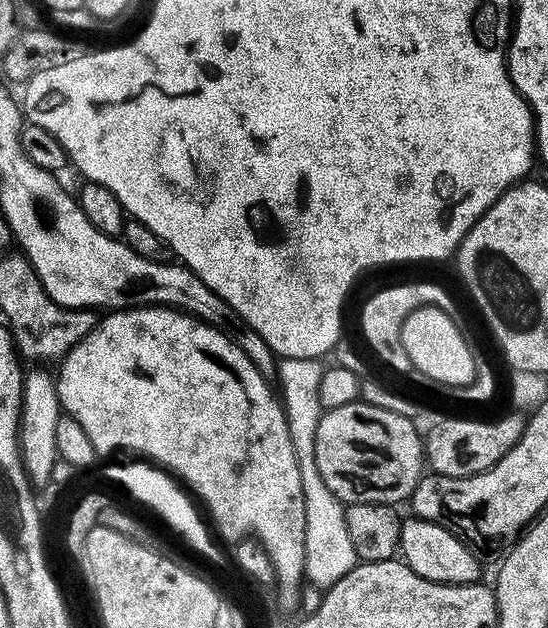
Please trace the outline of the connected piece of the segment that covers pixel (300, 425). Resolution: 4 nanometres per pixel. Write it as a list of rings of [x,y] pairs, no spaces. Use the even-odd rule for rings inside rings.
[[[284,357],[278,362],[276,385],[280,390],[282,408],[286,411],[286,422],[296,451],[296,463],[300,467],[300,483],[304,487],[304,519],[306,520],[306,575],[305,580],[318,585],[323,591],[335,585],[348,571],[359,564],[352,539],[348,539],[346,506],[338,496],[320,479],[316,467],[316,427],[323,415],[322,404],[318,398],[320,379],[324,365],[316,357]]]

